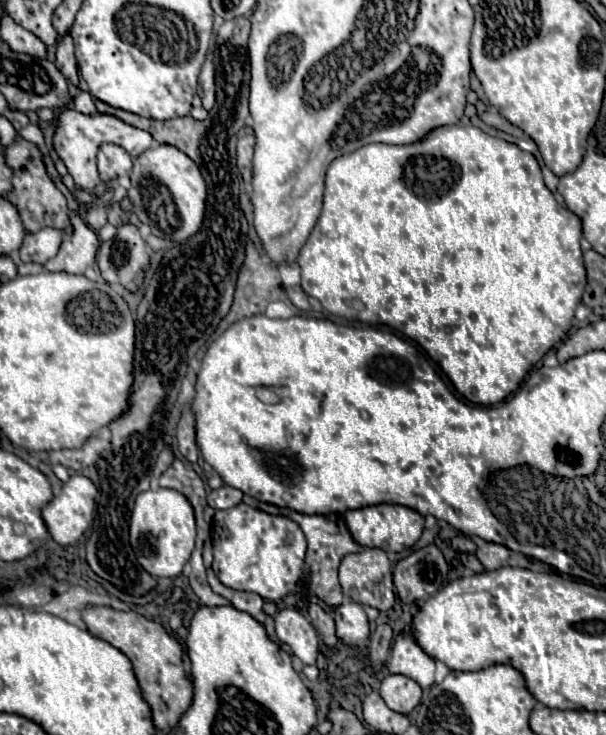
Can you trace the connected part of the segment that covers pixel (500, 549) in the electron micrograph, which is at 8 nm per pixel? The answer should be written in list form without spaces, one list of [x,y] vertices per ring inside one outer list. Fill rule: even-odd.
[[[472,538],[472,540],[478,546],[476,558],[484,564],[486,570],[498,570],[498,568],[504,568],[506,564],[508,566],[518,566],[518,568],[528,568],[528,564],[530,564],[526,556],[510,552],[506,546],[492,544],[492,542],[486,542],[482,538]]]

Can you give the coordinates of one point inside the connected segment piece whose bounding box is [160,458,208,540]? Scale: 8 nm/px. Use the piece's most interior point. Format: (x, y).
(187, 482)

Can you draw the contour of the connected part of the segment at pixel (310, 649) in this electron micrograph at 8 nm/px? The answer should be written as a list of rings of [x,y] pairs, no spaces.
[[[282,608],[276,616],[276,634],[286,642],[304,664],[316,664],[320,638],[314,626],[294,608]]]

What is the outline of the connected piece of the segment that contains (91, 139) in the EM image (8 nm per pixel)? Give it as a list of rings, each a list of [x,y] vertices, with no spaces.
[[[62,108],[60,110],[60,114],[56,118],[56,130],[54,130],[52,142],[54,142],[58,156],[64,160],[68,172],[72,174],[74,184],[82,190],[88,190],[88,192],[92,192],[96,186],[102,184],[102,180],[98,178],[98,168],[96,168],[96,154],[98,154],[98,148],[102,144],[108,144],[108,142],[116,144],[116,146],[124,148],[132,158],[136,158],[140,152],[156,146],[154,138],[148,132],[122,122],[116,116],[110,116],[110,114],[86,116],[74,108]]]

